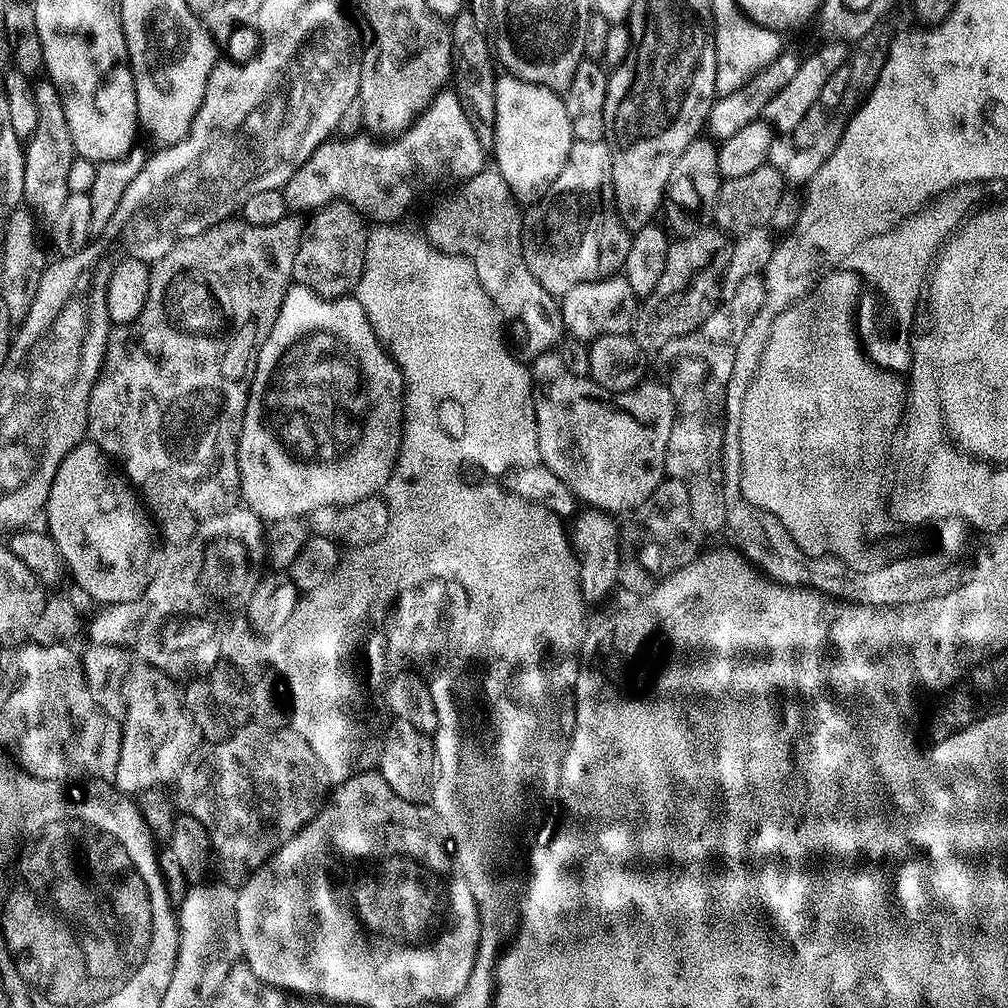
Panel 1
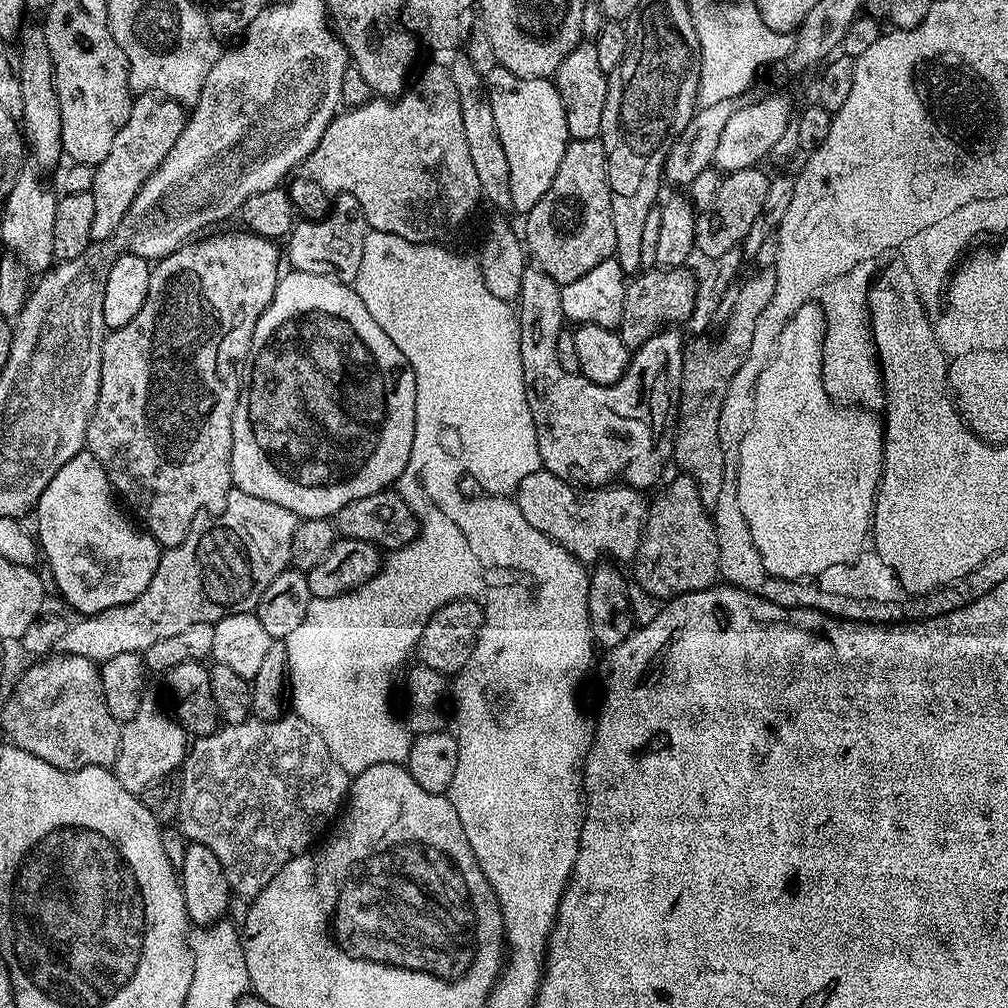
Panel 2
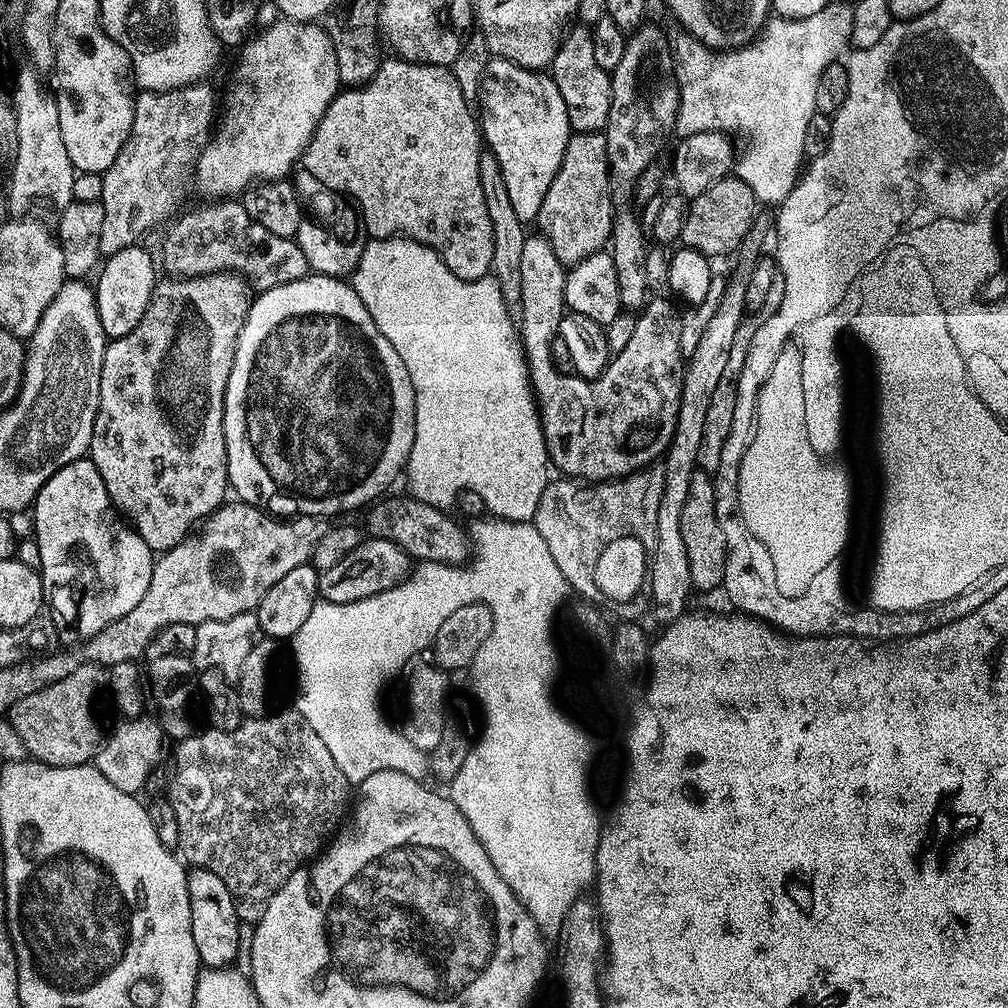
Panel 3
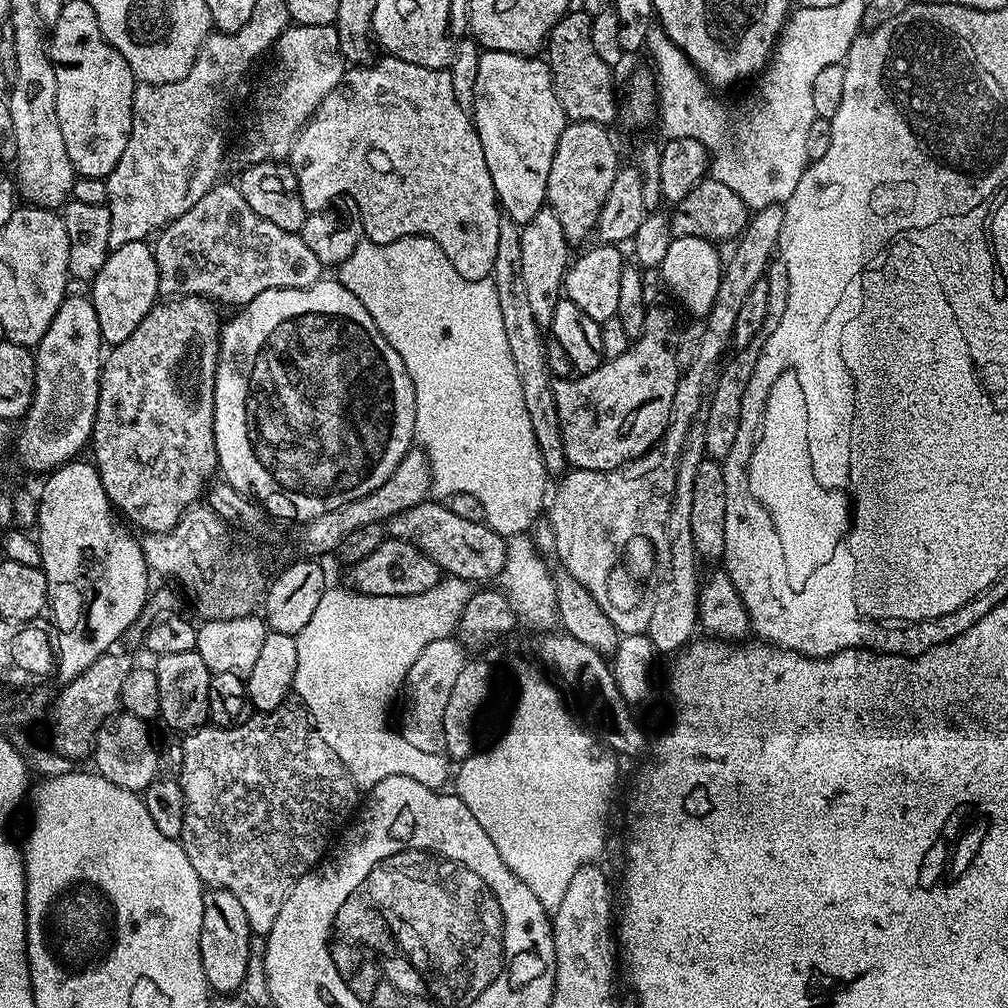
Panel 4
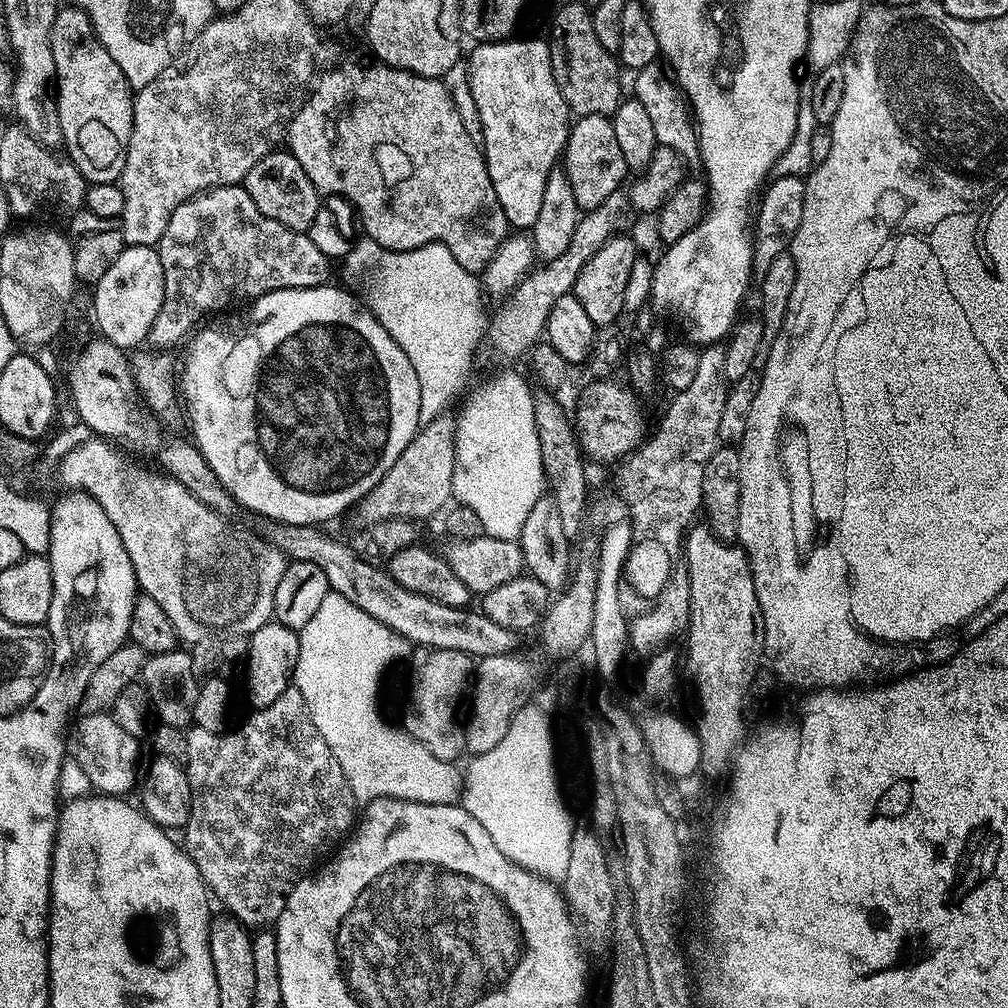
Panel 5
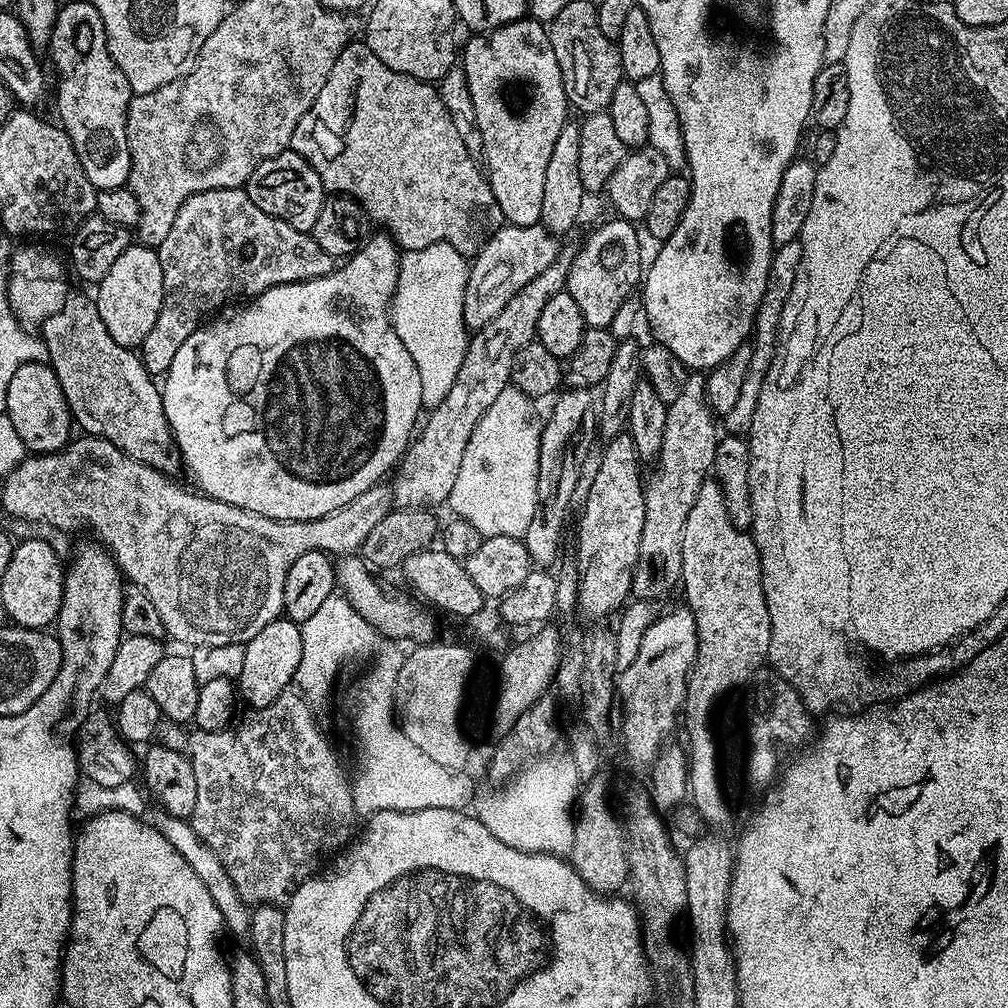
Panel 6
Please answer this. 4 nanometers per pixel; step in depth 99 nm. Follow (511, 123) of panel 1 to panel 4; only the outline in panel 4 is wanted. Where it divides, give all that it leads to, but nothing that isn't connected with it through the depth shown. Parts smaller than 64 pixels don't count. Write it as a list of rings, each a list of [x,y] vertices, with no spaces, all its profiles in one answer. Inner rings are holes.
[[[481,51],[470,115],[482,142],[482,150],[486,154],[486,166],[490,170],[496,199],[500,201],[503,215],[513,220],[517,226],[528,224],[530,218],[534,218],[534,214],[545,207],[550,166],[554,162],[554,150],[566,123],[556,87],[552,85],[552,71],[548,69],[547,59],[509,52]]]

